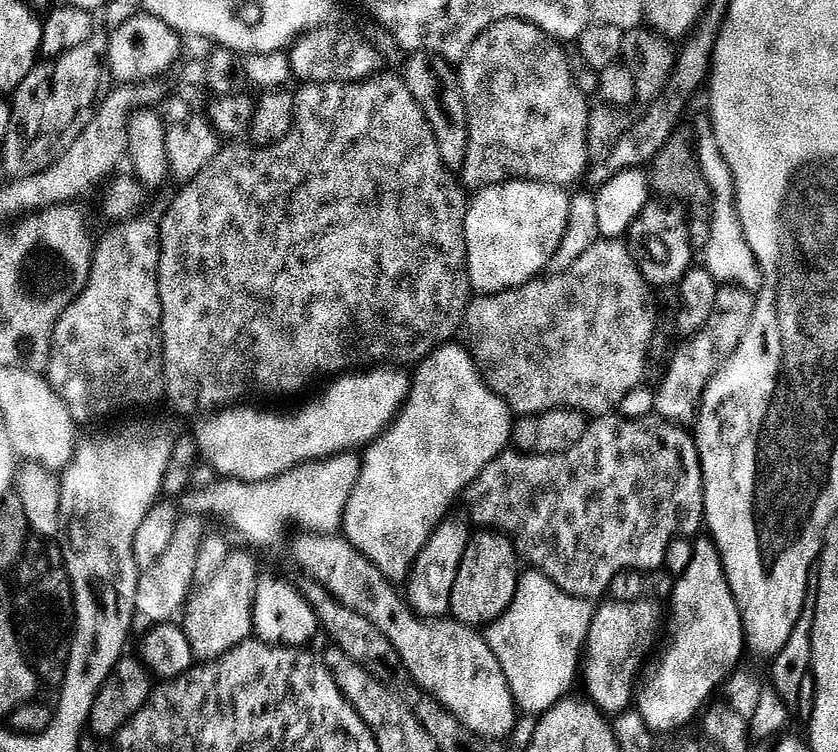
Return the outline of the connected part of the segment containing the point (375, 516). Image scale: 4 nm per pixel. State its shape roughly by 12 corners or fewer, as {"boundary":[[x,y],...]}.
{"boundary":[[467,347],[365,447],[342,532],[403,581],[514,440]]}

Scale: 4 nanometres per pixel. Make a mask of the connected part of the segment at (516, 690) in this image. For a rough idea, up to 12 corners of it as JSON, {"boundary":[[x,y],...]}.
{"boundary":[[521,575],[490,643],[521,709],[571,688],[592,620]]}

